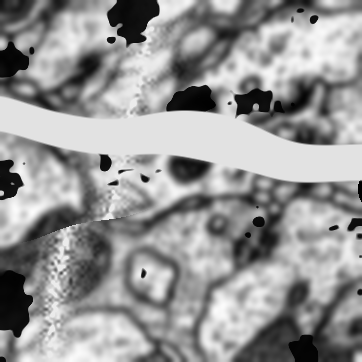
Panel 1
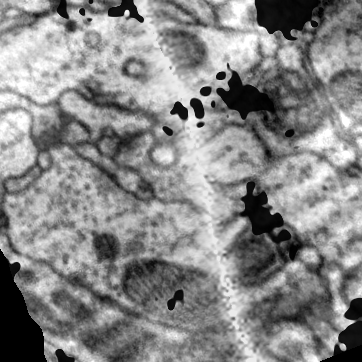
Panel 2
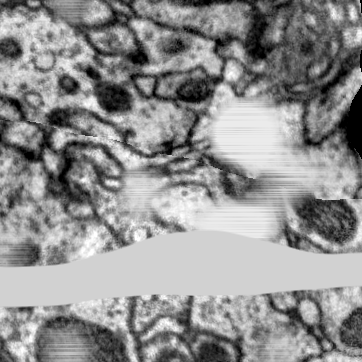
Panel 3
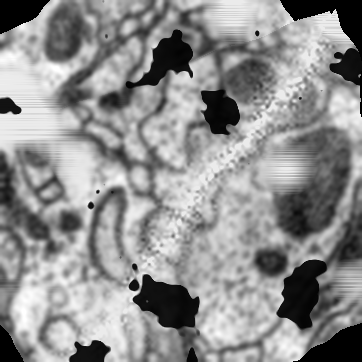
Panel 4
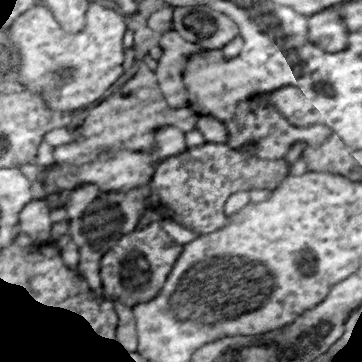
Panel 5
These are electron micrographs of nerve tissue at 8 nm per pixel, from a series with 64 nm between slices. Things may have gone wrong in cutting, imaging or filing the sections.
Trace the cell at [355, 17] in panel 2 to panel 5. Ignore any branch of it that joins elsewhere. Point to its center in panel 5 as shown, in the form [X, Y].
[68, 72]

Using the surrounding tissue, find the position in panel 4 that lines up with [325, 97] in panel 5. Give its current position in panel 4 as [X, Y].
[64, 260]

